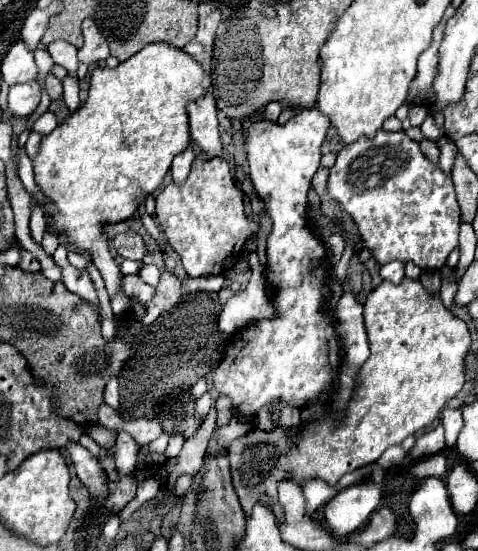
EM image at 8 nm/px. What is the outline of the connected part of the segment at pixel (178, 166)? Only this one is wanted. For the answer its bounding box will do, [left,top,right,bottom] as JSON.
[172,142,196,182]

